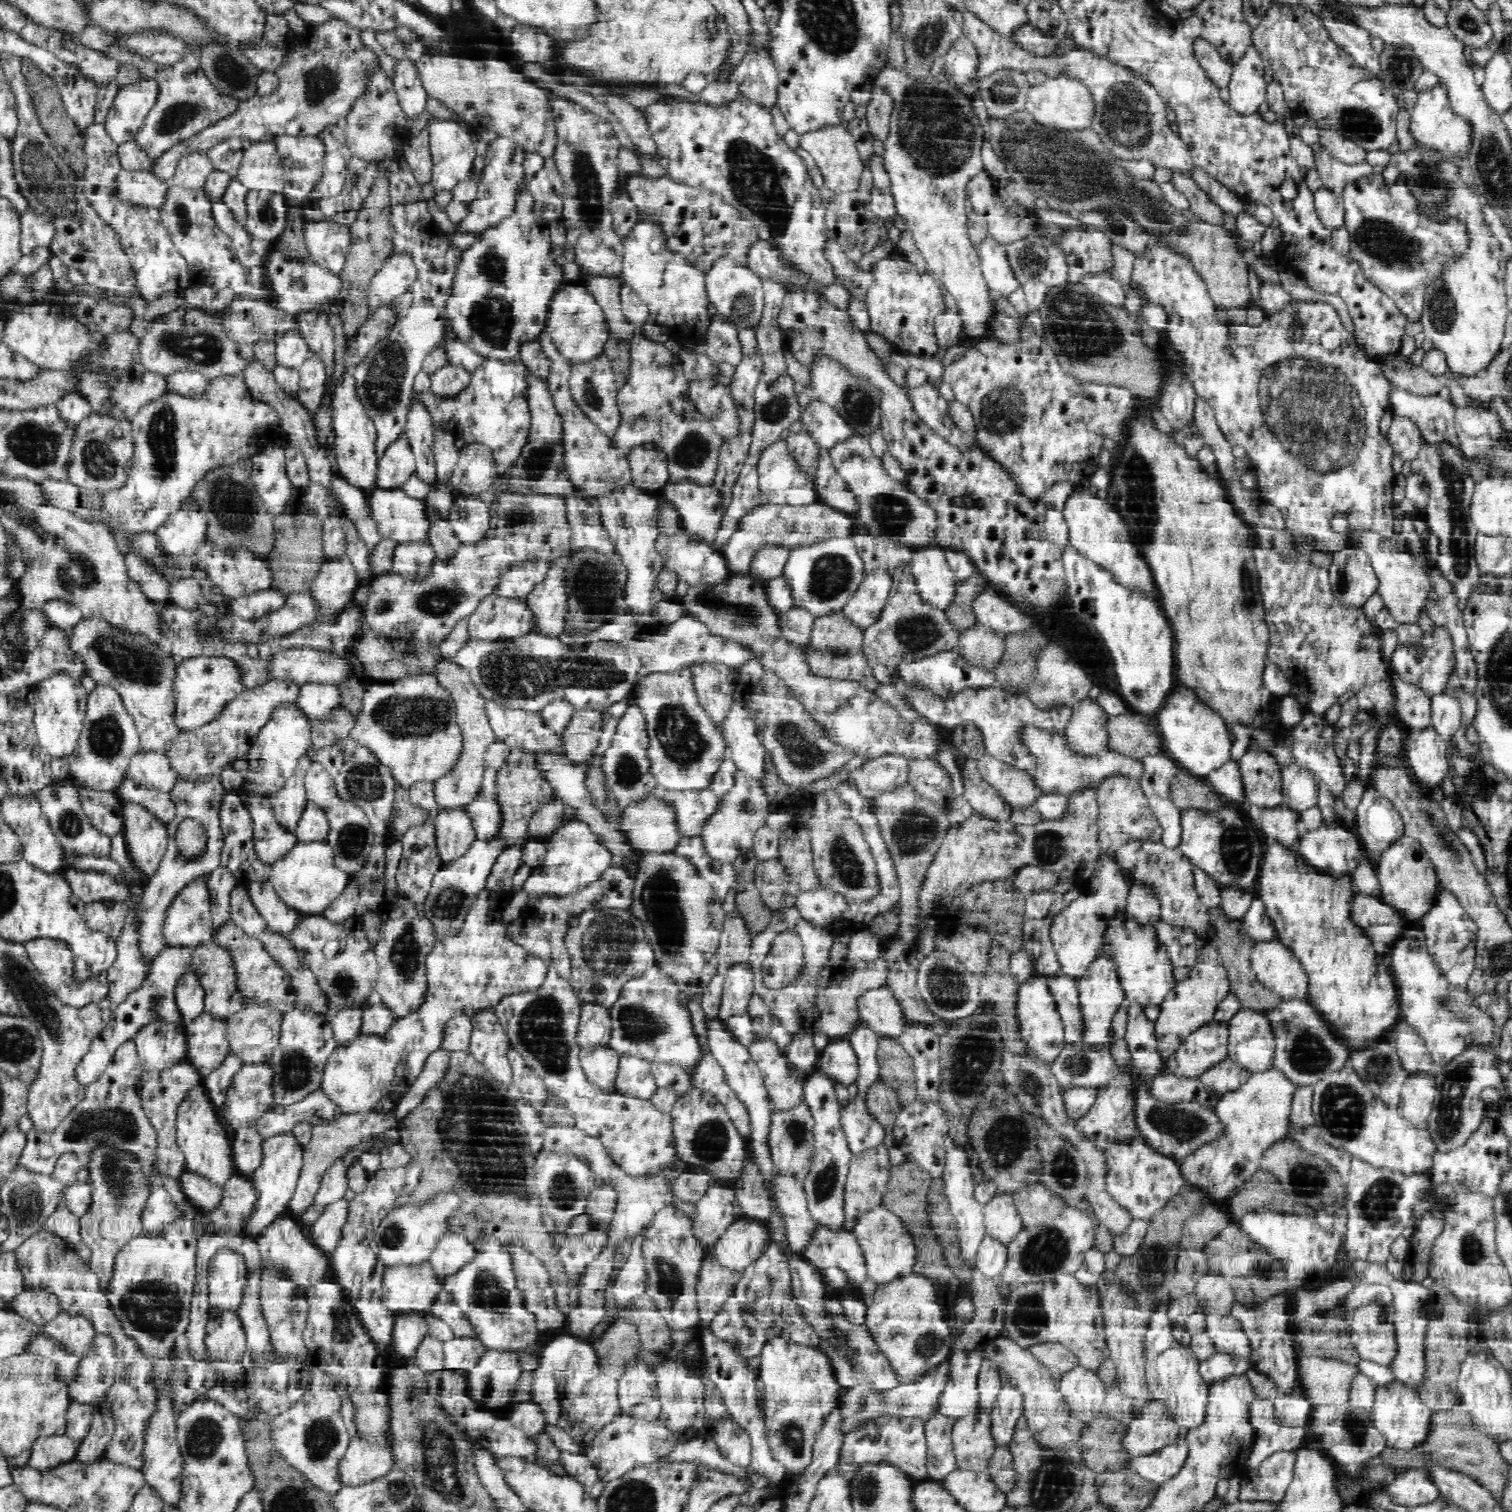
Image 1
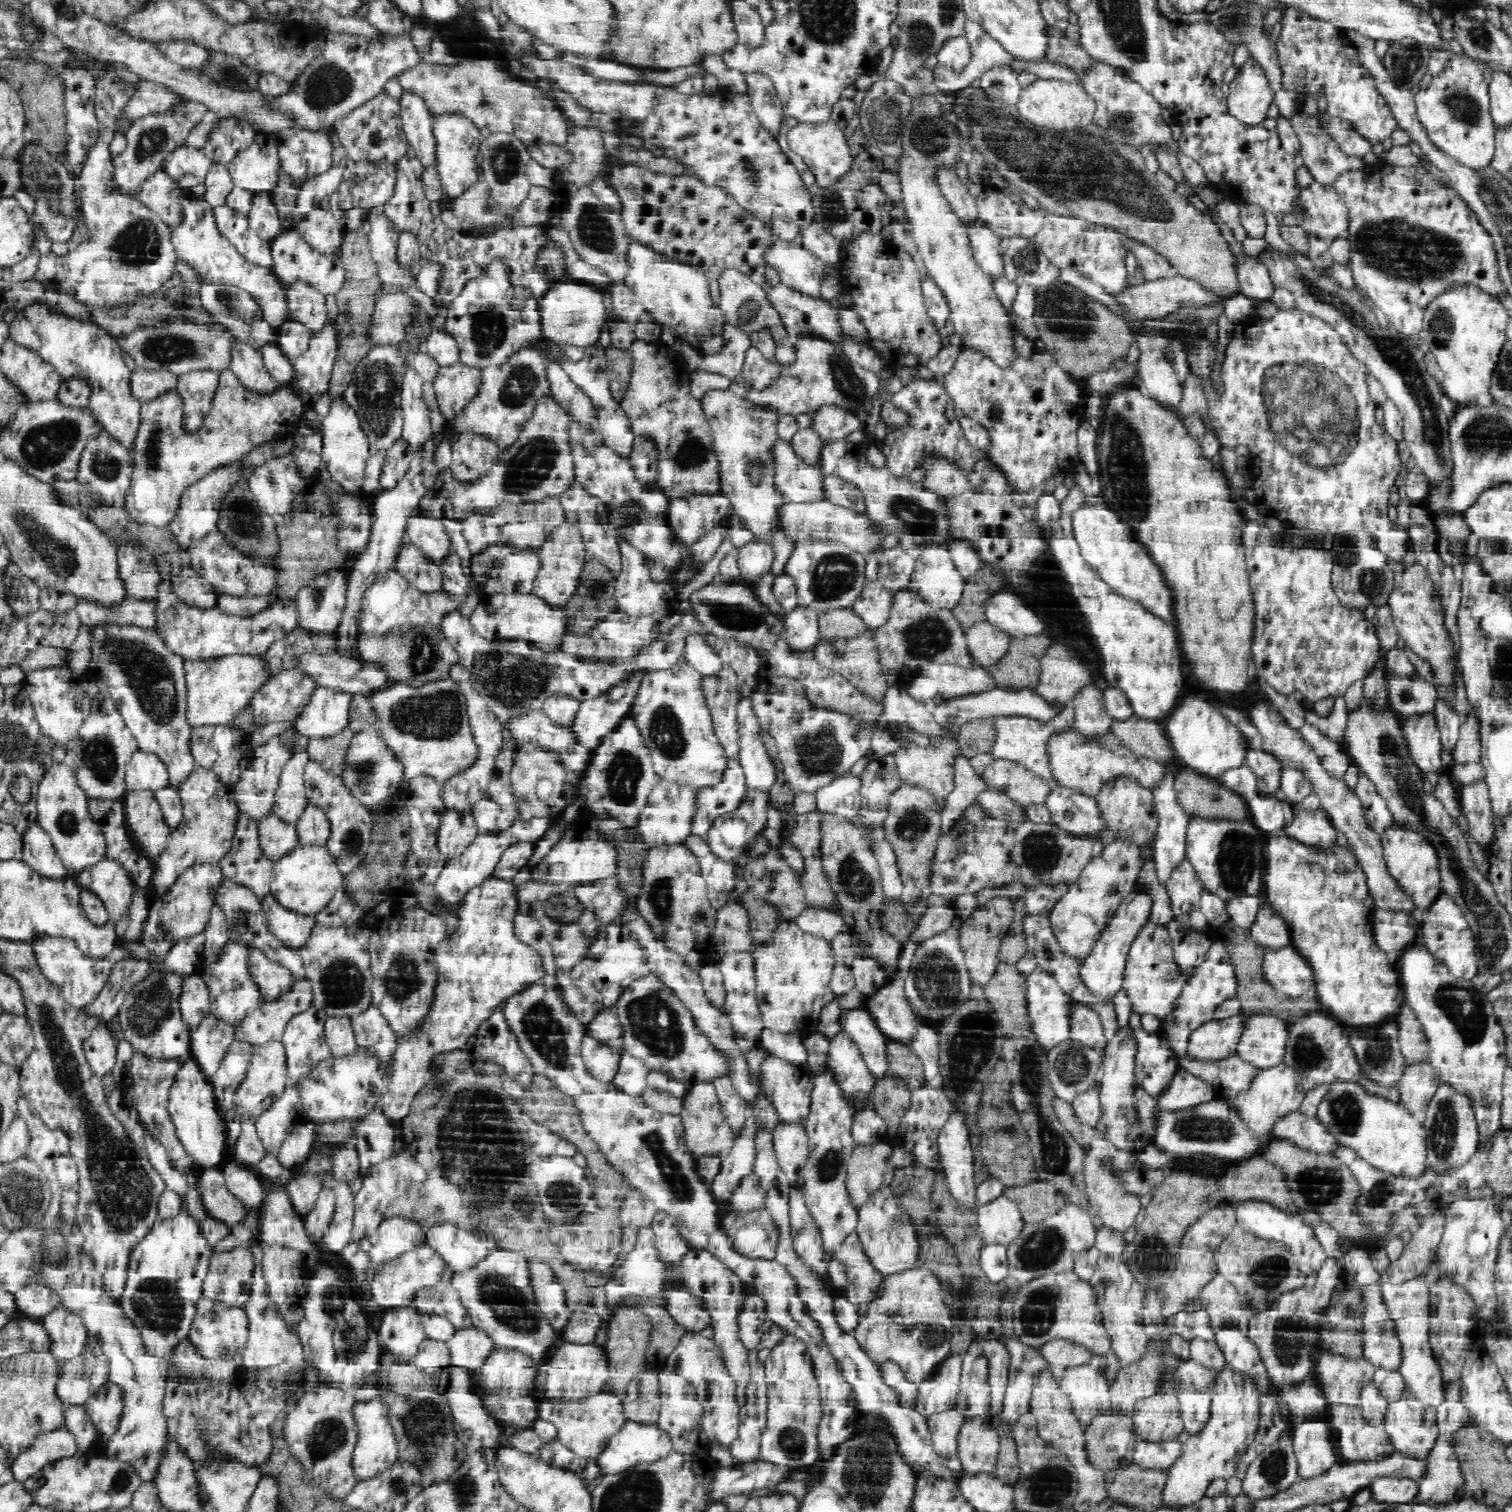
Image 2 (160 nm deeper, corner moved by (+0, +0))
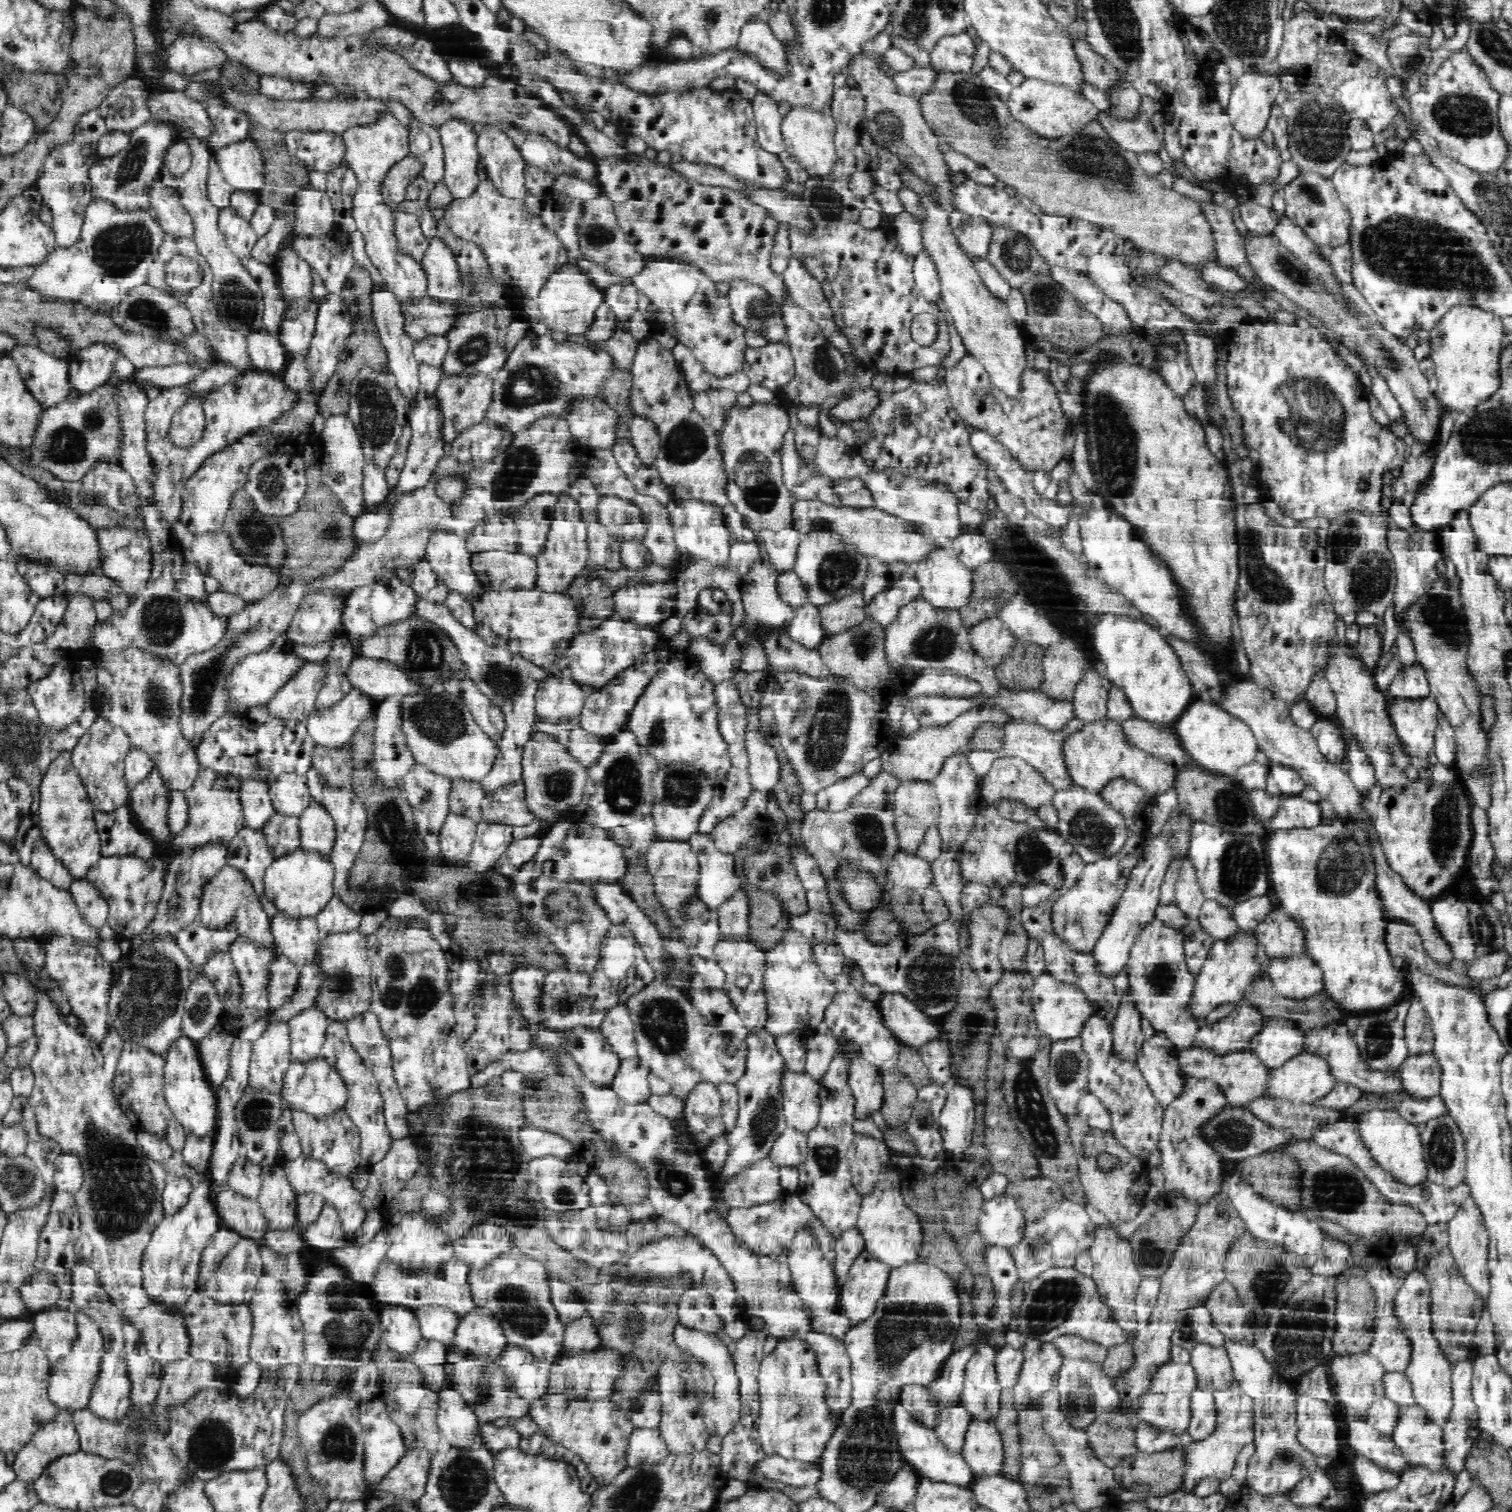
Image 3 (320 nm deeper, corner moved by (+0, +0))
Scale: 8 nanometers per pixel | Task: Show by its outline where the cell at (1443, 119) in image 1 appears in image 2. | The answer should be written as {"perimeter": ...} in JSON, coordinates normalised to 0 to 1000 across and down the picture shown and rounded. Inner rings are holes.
{"perimeter":[[[962,36],[942,60],[935,60],[937,76],[945,94],[973,112],[985,110],[989,100],[989,83],[985,75],[984,62],[986,47],[985,43],[970,36]]]}

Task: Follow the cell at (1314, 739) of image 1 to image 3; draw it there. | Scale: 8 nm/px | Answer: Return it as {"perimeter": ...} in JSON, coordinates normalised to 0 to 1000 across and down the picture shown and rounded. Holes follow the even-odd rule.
{"perimeter":[[[874,475],[868,480],[867,485],[878,504],[887,506],[891,502],[892,491],[888,487],[885,478]]]}

